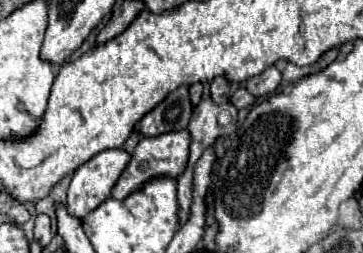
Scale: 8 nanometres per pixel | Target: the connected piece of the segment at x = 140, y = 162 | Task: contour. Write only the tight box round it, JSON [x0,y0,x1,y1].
[111,130,191,200]

